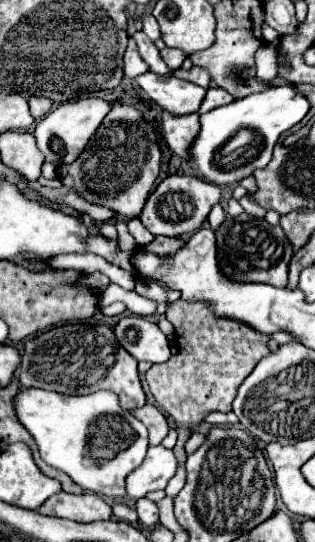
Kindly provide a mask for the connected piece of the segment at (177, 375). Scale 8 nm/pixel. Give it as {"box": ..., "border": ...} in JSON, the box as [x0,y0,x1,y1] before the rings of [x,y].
{"box":[145,299,269,451],"border":[[[183,299],[171,303],[167,307],[165,317],[173,323],[175,327],[175,335],[177,335],[177,355],[173,355],[167,363],[163,365],[153,365],[145,379],[149,383],[149,389],[153,393],[153,397],[157,399],[157,403],[175,419],[177,423],[177,433],[179,433],[179,441],[175,445],[173,451],[185,451],[183,445],[191,435],[191,429],[197,427],[203,421],[203,415],[209,411],[221,411],[221,413],[229,413],[231,411],[231,403],[237,395],[239,385],[245,381],[245,377],[255,369],[255,365],[269,355],[269,347],[267,335],[261,335],[257,331],[253,331],[251,327],[247,327],[245,323],[237,323],[231,319],[221,319],[215,317],[213,311],[209,311],[209,307],[201,305],[201,303],[185,303]]]}

